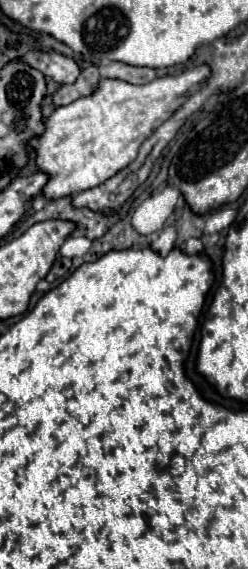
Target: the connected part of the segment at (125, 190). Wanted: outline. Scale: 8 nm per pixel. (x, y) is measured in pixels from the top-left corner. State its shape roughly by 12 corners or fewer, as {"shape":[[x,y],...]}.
{"shape":[[157,134],[137,160],[103,184],[73,196],[77,208],[119,210],[135,192],[133,174],[145,162]]}

